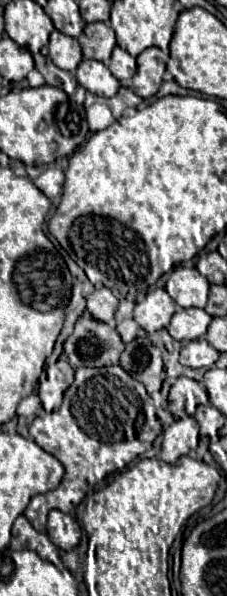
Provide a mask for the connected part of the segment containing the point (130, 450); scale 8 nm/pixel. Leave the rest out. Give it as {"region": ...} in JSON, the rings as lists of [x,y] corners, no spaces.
{"region":[[[119,365],[77,369],[73,385],[65,391],[63,405],[55,413],[37,417],[29,427],[35,443],[63,463],[65,477],[57,489],[35,495],[23,515],[37,531],[43,533],[47,513],[51,509],[59,509],[63,513],[75,509],[107,475],[125,469],[135,457],[151,449],[156,437],[173,422],[161,392],[147,393],[145,387]]]}

